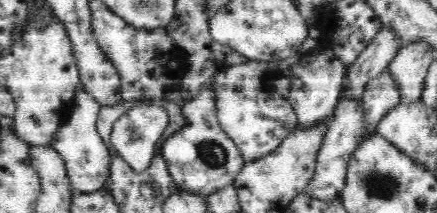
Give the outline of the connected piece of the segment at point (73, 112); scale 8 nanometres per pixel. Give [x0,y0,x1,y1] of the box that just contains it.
[51,81,111,193]

